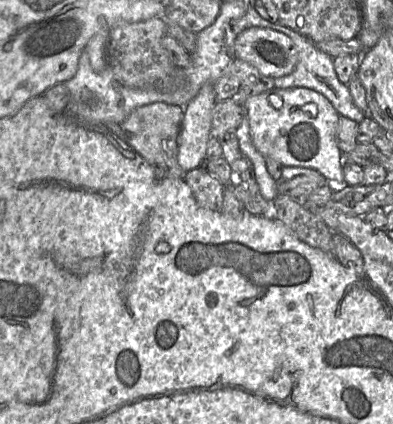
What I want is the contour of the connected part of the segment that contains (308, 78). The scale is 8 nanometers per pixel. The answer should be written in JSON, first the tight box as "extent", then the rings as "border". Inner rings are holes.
{"extent":[272,23,366,123],"border":[[[279,23],[272,24],[272,27],[276,28],[276,31],[287,35],[292,40],[299,57],[294,71],[288,75],[275,78],[274,86],[282,89],[304,87],[314,90],[325,96],[340,116],[360,123],[366,115],[354,104],[348,86],[338,79],[334,70],[333,58],[318,49],[316,44],[306,36]]]}

